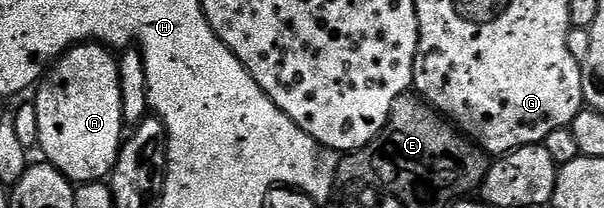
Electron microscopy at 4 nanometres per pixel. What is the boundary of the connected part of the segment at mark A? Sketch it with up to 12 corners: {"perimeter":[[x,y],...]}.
{"perimeter":[[73,46],[34,94],[38,150],[73,184],[126,138],[120,63]]}

